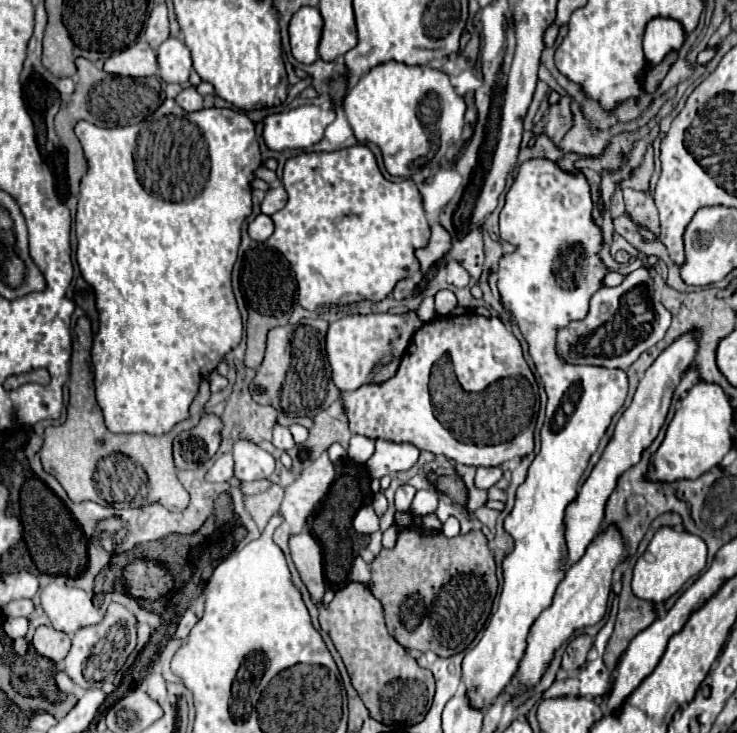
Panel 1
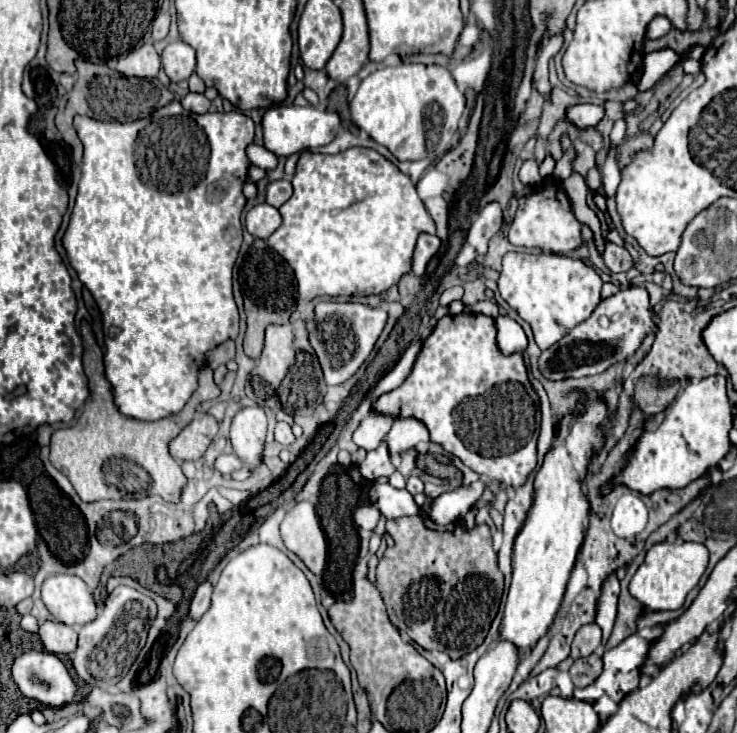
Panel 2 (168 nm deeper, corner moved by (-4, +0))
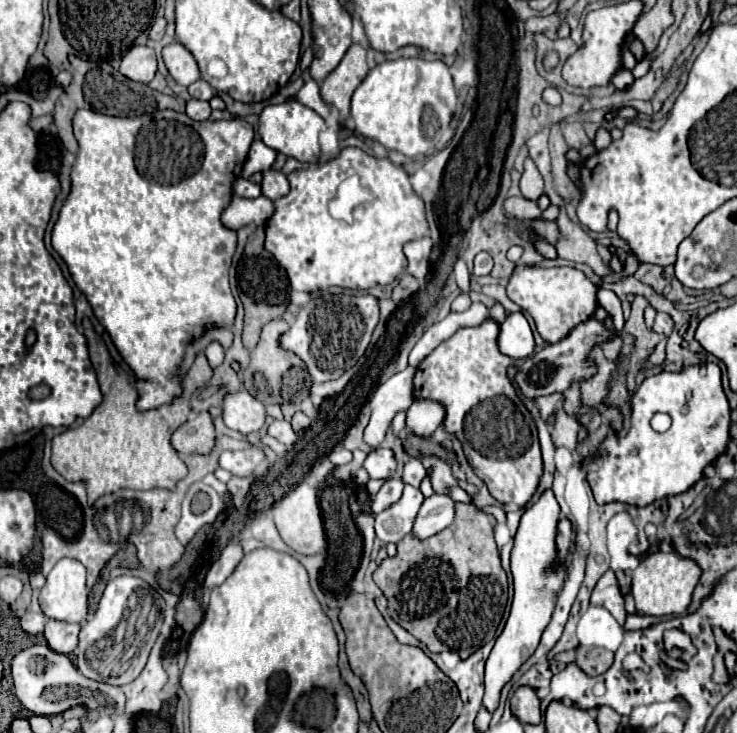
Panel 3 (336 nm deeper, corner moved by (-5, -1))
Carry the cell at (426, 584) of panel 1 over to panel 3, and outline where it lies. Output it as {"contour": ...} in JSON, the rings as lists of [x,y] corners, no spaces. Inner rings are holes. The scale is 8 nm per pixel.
{"contour":[[[455,503],[455,521],[447,529],[425,541],[405,537],[405,541],[397,543],[397,555],[387,557],[373,573],[375,583],[389,601],[393,619],[401,627],[405,627],[413,637],[417,637],[431,653],[457,651],[461,659],[467,659],[471,653],[483,647],[483,639],[485,643],[495,639],[495,631],[503,619],[507,605],[507,573],[501,567],[499,551],[493,539],[493,527],[493,515],[487,515],[473,503]]]}

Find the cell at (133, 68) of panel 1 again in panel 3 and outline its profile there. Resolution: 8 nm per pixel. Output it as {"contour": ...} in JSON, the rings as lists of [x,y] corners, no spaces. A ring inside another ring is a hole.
{"contour":[[[135,45],[127,51],[127,55],[121,61],[119,71],[131,79],[131,81],[139,81],[139,83],[149,83],[155,73],[157,73],[157,59],[155,59],[155,51],[147,45]]]}

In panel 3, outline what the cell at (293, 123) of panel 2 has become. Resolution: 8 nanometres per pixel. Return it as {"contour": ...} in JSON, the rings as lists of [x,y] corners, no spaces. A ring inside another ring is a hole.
{"contour":[[[285,101],[279,105],[267,105],[259,115],[259,135],[265,145],[295,157],[301,163],[317,163],[319,159],[319,133],[325,129],[325,121],[299,101]]]}

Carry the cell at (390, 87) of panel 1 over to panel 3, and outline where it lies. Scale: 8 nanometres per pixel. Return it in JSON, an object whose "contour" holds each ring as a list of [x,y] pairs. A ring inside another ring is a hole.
{"contour":[[[421,57],[385,61],[375,65],[355,89],[351,97],[351,117],[357,133],[363,137],[379,141],[383,147],[395,149],[409,159],[425,157],[435,153],[435,143],[431,143],[433,139],[425,135],[421,123],[427,103],[433,107],[433,111],[455,113],[457,91],[447,65],[443,61],[423,61]]]}

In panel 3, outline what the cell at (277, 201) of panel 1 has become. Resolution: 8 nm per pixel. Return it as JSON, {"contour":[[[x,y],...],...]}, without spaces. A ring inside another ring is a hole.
{"contour":[[[275,169],[263,171],[261,187],[263,187],[263,195],[269,197],[271,201],[275,201],[275,199],[279,199],[279,197],[283,197],[283,195],[289,193],[289,181],[287,181],[287,177],[281,171],[275,171]]]}

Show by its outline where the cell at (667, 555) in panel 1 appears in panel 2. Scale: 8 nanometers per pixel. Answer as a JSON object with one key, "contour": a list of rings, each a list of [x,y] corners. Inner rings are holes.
{"contour":[[[658,542],[648,552],[634,578],[630,580],[630,594],[650,610],[678,610],[688,592],[698,584],[708,566],[708,548],[698,542]]]}

